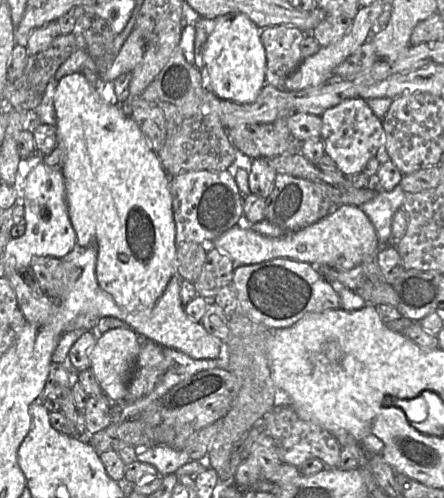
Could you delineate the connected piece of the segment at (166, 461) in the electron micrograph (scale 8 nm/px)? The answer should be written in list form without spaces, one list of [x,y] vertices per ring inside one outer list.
[[[156,445],[151,448],[136,449],[136,460],[152,464],[162,476],[175,473],[190,457],[184,450],[175,450],[169,446]]]

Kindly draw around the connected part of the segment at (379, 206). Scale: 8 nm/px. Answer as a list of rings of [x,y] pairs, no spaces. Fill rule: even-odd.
[[[398,184],[390,192],[379,192],[372,200],[360,205],[372,223],[381,246],[390,246],[392,243],[391,224],[394,213],[402,208],[405,192]]]

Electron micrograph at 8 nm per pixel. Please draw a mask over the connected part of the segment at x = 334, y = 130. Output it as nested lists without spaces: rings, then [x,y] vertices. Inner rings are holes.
[[[361,97],[349,98],[329,108],[321,116],[321,139],[325,153],[335,161],[344,175],[361,171],[371,157],[376,157],[379,148],[385,147],[385,131],[382,121],[375,116],[367,101]]]

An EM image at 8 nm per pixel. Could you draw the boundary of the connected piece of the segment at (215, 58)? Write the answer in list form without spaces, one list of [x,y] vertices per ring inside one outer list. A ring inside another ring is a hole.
[[[227,14],[214,20],[212,33],[205,43],[203,60],[209,74],[211,91],[220,99],[238,104],[254,103],[266,84],[267,59],[260,38],[261,29],[244,14]]]

